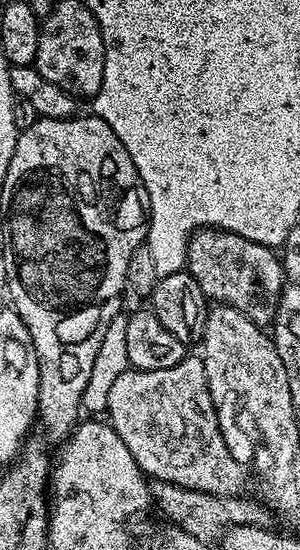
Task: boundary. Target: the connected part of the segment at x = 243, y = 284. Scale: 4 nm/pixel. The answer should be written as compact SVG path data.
M201 228L191 235L191 240L187 243L186 271L190 272L193 278L197 278L197 286L201 286L208 301L236 308L257 325L274 325L284 282L283 262L277 255L276 249L266 248L264 244L258 244L249 238L241 238L241 234L222 232L219 228Z

